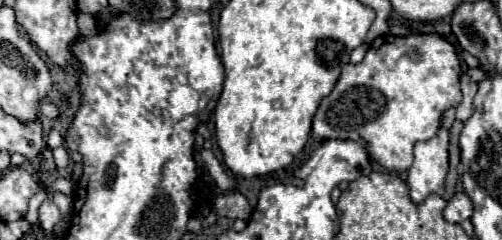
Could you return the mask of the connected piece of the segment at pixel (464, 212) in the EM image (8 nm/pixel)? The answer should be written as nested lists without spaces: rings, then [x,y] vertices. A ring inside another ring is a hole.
[[[457,192],[445,208],[445,220],[455,222],[455,224],[461,224],[463,220],[469,220],[471,214],[473,214],[473,202],[465,192]]]

